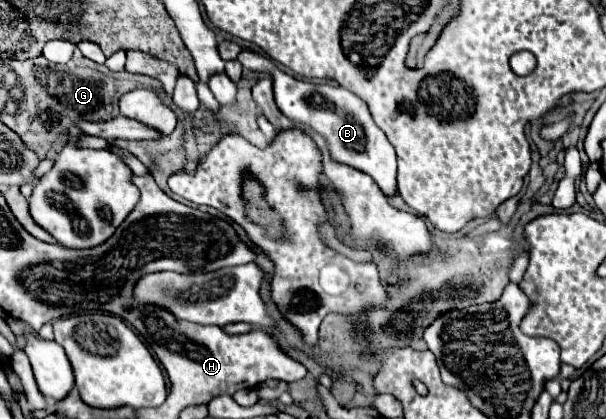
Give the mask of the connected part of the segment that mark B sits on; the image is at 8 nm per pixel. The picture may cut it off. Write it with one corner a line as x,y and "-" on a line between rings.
243,49
239,55
239,61
243,67
251,71
267,71
273,77
273,93
275,93
275,103
279,111
289,117
295,125
301,123
315,133
319,133
327,141
329,155
345,163
349,167
355,167
369,177
381,187
381,191
387,197
397,195
397,161
395,161
395,149
385,137
385,133
375,125
371,119
371,113
367,109
367,103
359,99
355,93
339,87
339,85
313,85
301,79
295,79
287,73
283,73
269,57
253,53

